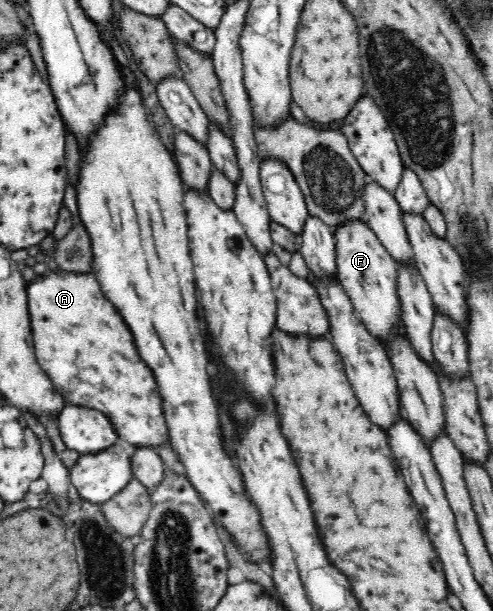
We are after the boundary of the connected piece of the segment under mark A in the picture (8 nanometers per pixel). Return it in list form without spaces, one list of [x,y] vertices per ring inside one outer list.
[[[47,270],[27,282],[25,291],[37,361],[66,404],[103,411],[129,450],[168,441],[155,379],[139,359],[127,325],[105,297],[97,276],[92,271]]]

